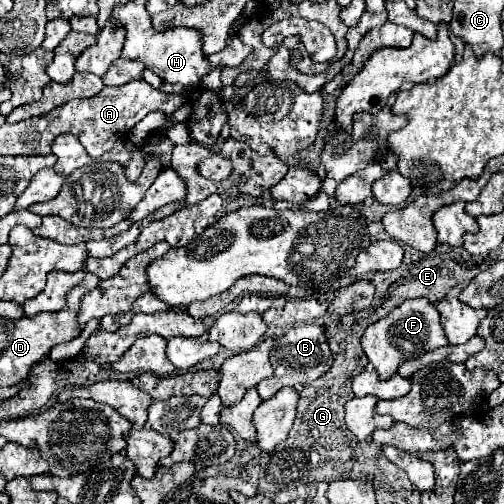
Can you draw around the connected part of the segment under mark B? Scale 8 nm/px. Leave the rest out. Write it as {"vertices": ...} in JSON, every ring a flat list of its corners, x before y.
{"vertices":[[299,325,289,329,281,339,275,341,269,361,275,369,273,377,261,381,257,385,257,391,261,395,261,399,271,399,281,387,285,385,307,385,311,381,315,381,317,377,321,377,323,373,327,373,333,365,333,353,327,345,327,337,325,337,325,329,317,327,317,325]]}

